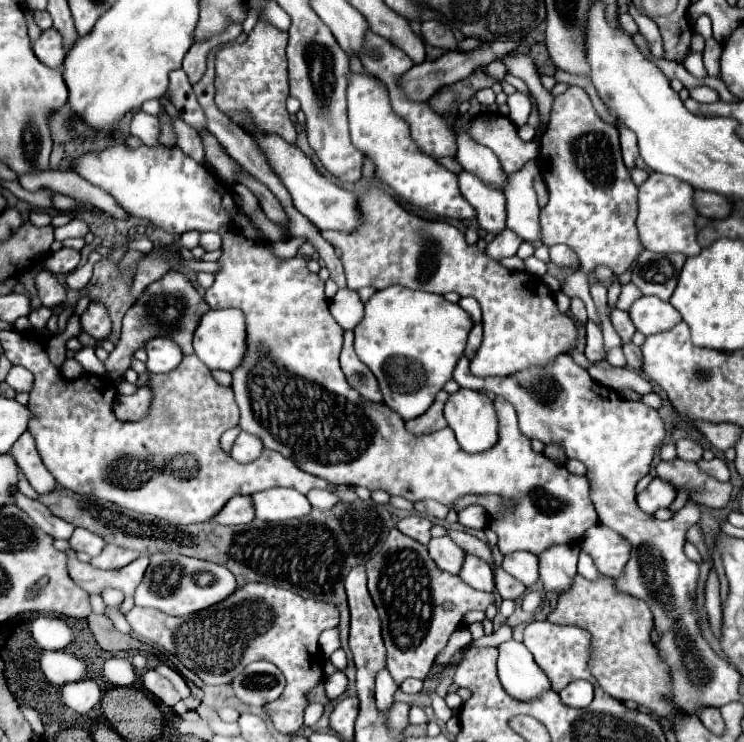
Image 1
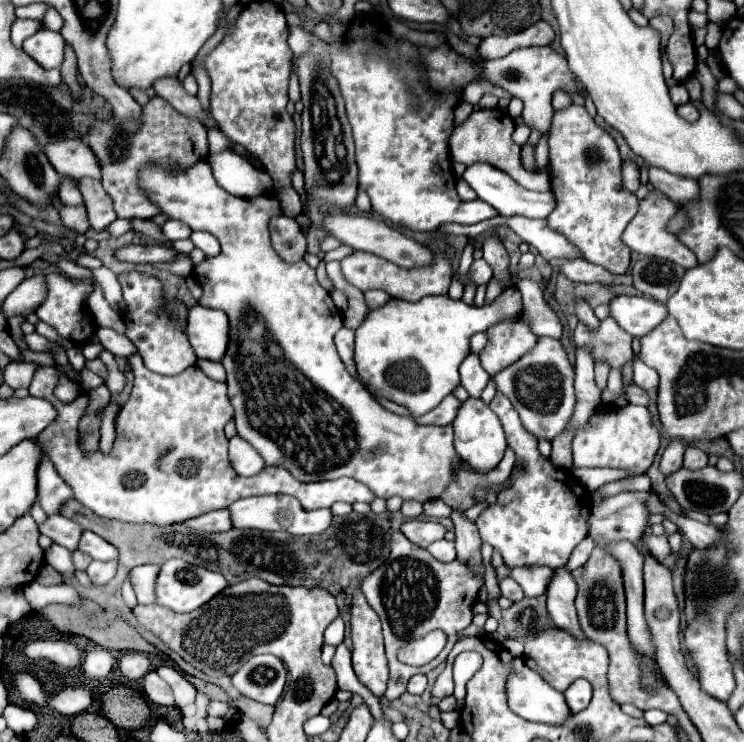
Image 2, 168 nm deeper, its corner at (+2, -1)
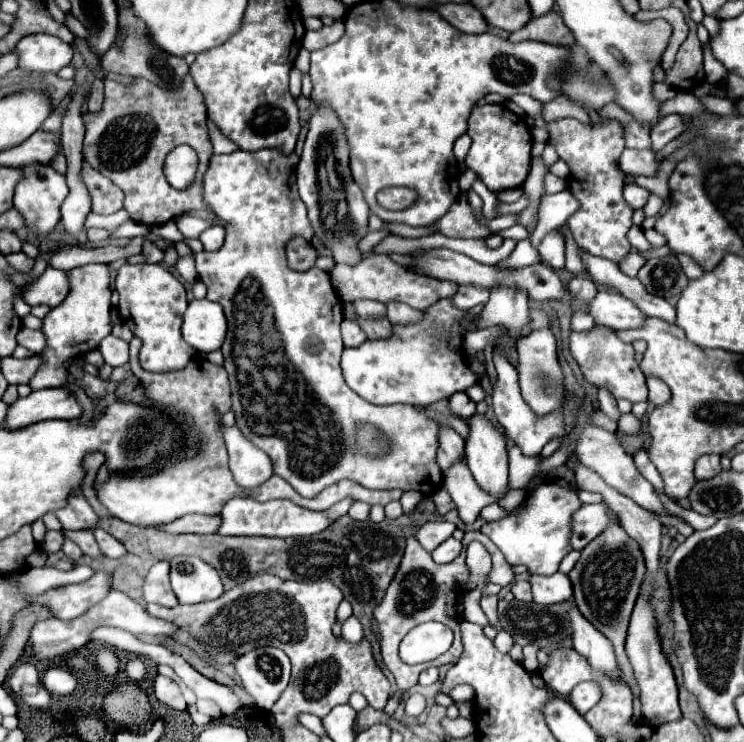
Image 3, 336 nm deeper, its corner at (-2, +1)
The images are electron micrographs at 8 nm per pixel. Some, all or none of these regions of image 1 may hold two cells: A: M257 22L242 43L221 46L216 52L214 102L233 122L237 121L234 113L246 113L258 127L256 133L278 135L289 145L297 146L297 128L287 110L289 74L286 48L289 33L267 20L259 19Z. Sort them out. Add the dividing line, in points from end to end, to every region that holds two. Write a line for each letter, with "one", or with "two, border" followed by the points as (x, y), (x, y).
A: one

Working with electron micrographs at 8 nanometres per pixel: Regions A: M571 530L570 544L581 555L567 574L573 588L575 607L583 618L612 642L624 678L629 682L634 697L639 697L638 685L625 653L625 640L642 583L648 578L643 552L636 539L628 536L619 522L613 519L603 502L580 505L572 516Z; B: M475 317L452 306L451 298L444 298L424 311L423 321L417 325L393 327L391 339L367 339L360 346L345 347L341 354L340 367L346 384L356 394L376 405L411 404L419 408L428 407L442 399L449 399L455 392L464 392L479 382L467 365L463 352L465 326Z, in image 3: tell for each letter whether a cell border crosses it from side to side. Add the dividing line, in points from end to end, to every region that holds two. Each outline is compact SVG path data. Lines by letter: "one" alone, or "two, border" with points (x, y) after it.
A: two, border (613, 519), (596, 536), (580, 551)
B: one

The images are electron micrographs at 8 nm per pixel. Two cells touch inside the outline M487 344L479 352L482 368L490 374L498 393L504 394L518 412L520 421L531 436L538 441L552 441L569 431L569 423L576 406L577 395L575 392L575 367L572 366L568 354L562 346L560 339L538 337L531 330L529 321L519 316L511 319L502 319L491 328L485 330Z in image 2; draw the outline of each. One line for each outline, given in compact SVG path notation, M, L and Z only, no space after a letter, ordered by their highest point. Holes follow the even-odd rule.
M521 315L500 320L485 330L485 334L487 344L479 352L479 360L490 377L515 364L532 351L539 340L531 330L529 321Z
M539 337L532 351L491 378L497 392L504 394L518 412L526 431L538 441L552 443L556 437L570 430L569 423L577 401L575 367L560 339Z

